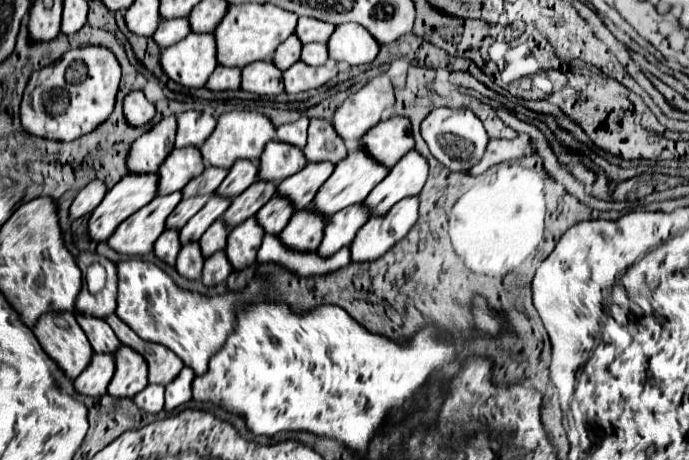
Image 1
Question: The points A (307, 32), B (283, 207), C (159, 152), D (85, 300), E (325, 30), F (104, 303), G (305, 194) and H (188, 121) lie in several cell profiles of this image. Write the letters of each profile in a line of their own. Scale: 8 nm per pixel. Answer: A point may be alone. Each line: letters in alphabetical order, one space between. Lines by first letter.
A E
B
C
D F
G
H

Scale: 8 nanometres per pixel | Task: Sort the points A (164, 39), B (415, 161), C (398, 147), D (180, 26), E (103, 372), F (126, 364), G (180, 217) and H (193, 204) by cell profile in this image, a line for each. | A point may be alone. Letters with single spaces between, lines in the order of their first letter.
A D
B
C
E
F
G H

